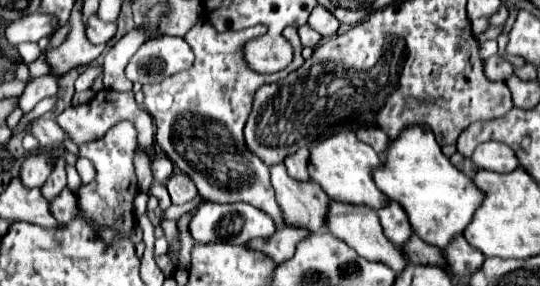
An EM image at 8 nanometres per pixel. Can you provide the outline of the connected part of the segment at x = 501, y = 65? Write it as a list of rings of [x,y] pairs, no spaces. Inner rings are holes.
[[[489,57],[485,61],[485,75],[493,81],[507,81],[507,77],[513,73],[513,67],[509,61],[501,57]]]

